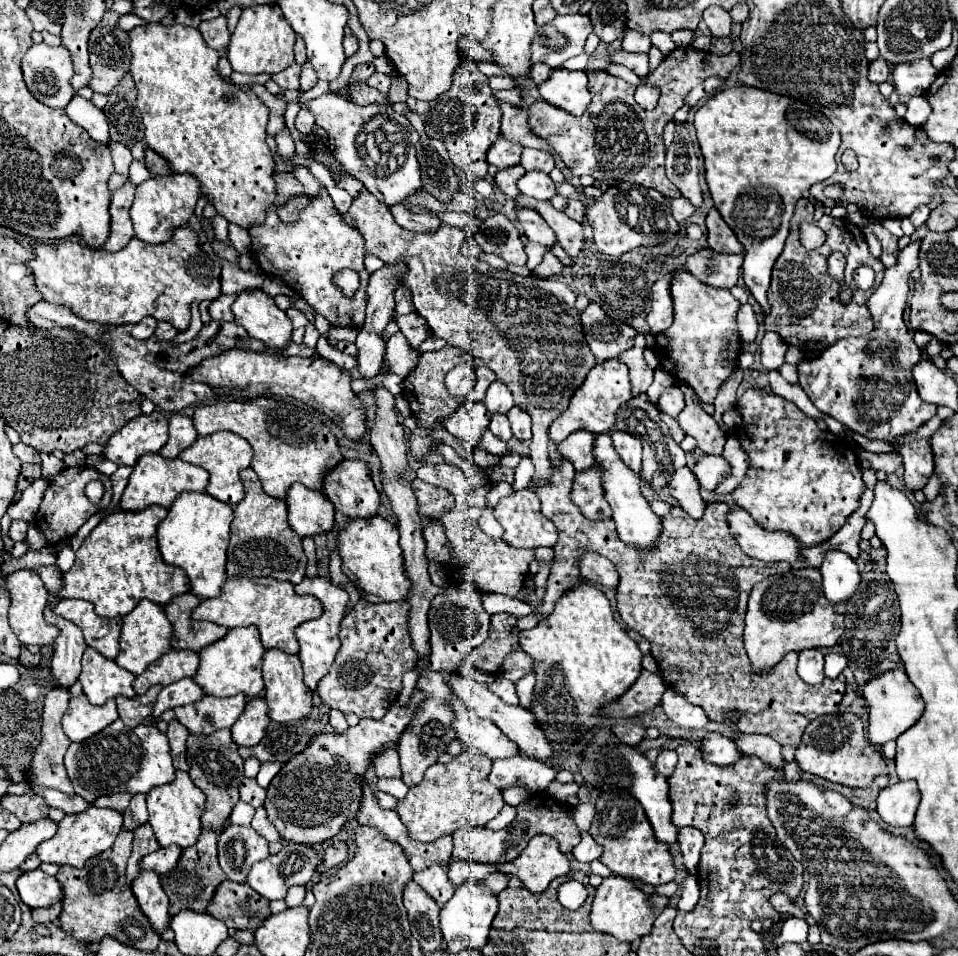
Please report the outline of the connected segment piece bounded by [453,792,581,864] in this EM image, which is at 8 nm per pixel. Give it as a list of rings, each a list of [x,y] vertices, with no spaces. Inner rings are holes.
[[[537,792],[535,796],[529,796],[525,802],[517,806],[515,820],[493,832],[487,828],[461,828],[453,834],[453,858],[469,860],[469,862],[485,862],[485,864],[497,864],[497,862],[509,862],[523,852],[523,848],[529,844],[529,840],[537,834],[549,834],[559,842],[559,848],[563,854],[571,854],[573,848],[579,844],[579,828],[573,822],[573,816],[561,806],[555,798],[551,798],[547,792]]]

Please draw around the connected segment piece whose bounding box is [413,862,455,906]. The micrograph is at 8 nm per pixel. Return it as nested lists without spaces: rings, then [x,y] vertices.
[[[449,862],[443,864],[433,864],[431,868],[425,868],[423,872],[413,874],[413,880],[439,904],[443,906],[453,894],[455,894],[455,884],[449,880]]]

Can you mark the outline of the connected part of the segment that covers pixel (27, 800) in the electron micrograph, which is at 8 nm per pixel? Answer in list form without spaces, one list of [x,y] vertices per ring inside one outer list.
[[[5,794],[1,798],[1,806],[9,812],[13,812],[23,824],[35,822],[43,816],[49,814],[49,806],[45,804],[45,800],[37,794],[23,794],[23,796],[9,796]]]

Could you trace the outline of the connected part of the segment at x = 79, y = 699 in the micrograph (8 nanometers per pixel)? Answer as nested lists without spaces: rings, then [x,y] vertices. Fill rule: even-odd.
[[[71,696],[69,708],[63,716],[63,730],[71,742],[83,742],[91,734],[101,732],[105,726],[119,718],[115,700],[107,700],[103,706],[93,706],[87,696]]]

